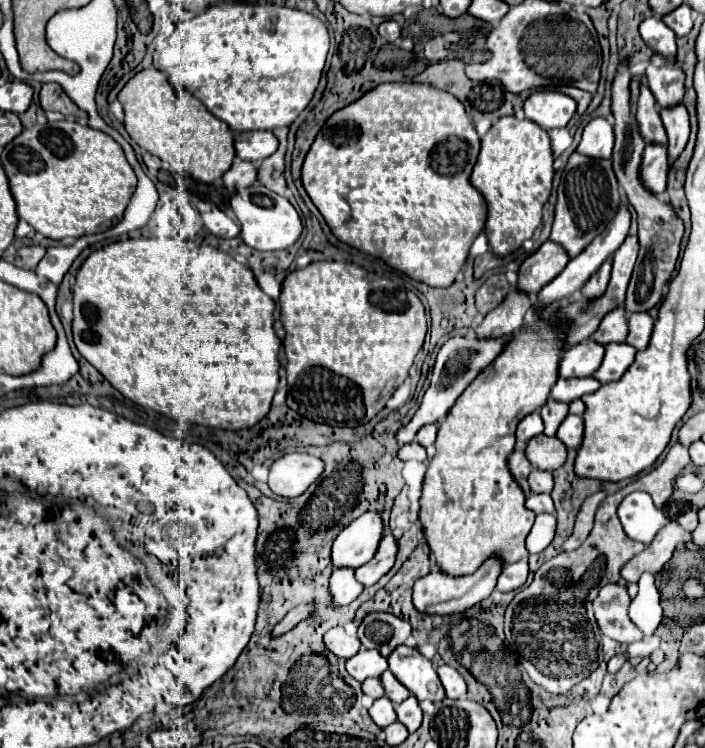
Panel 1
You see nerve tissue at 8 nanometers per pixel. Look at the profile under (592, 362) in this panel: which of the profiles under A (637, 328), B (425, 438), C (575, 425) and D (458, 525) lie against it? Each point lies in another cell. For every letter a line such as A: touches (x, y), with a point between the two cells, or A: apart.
A: apart
B: apart
C: apart
D: touches (559, 361)

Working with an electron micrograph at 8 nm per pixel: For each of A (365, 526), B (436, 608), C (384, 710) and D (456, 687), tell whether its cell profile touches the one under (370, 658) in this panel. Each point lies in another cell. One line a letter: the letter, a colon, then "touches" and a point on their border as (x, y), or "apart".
A: apart
B: apart
C: apart
D: apart

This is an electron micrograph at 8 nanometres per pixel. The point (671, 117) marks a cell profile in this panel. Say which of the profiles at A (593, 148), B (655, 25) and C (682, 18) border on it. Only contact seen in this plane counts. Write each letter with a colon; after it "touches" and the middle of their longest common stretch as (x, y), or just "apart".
A: apart
B: apart
C: apart

